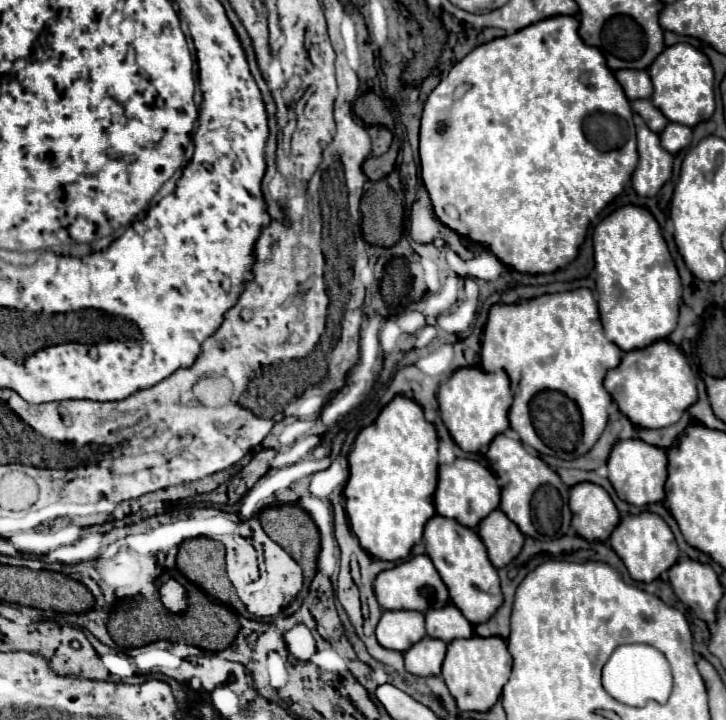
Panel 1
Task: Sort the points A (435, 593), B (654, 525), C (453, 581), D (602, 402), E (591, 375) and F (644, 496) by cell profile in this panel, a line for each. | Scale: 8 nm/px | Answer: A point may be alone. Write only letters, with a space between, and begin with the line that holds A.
A
B
C
D E
F

